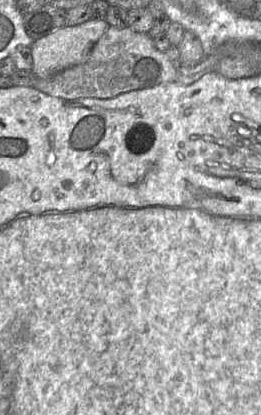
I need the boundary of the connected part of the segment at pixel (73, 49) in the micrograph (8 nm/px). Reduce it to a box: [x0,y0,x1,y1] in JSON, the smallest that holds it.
[31,18,108,79]

